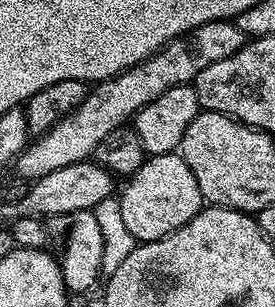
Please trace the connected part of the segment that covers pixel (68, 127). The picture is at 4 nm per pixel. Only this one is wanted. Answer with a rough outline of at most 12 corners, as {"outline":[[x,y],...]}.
{"outline":[[234,20],[97,83],[16,159],[33,180],[87,161],[168,88],[240,52]]}

